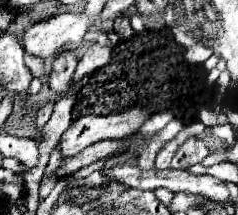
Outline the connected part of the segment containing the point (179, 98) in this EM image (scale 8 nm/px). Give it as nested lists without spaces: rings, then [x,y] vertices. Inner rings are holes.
[[[165,27],[145,29],[143,33],[135,33],[129,39],[121,39],[113,49],[111,61],[97,69],[91,75],[89,83],[79,89],[77,103],[73,107],[73,119],[79,119],[89,113],[109,115],[141,107],[147,109],[151,115],[161,111],[173,111],[173,115],[185,125],[195,123],[199,119],[199,107],[213,105],[215,87],[211,89],[209,99],[209,87],[205,81],[203,65],[187,63],[183,53],[185,47],[179,45],[173,39],[171,29]]]

